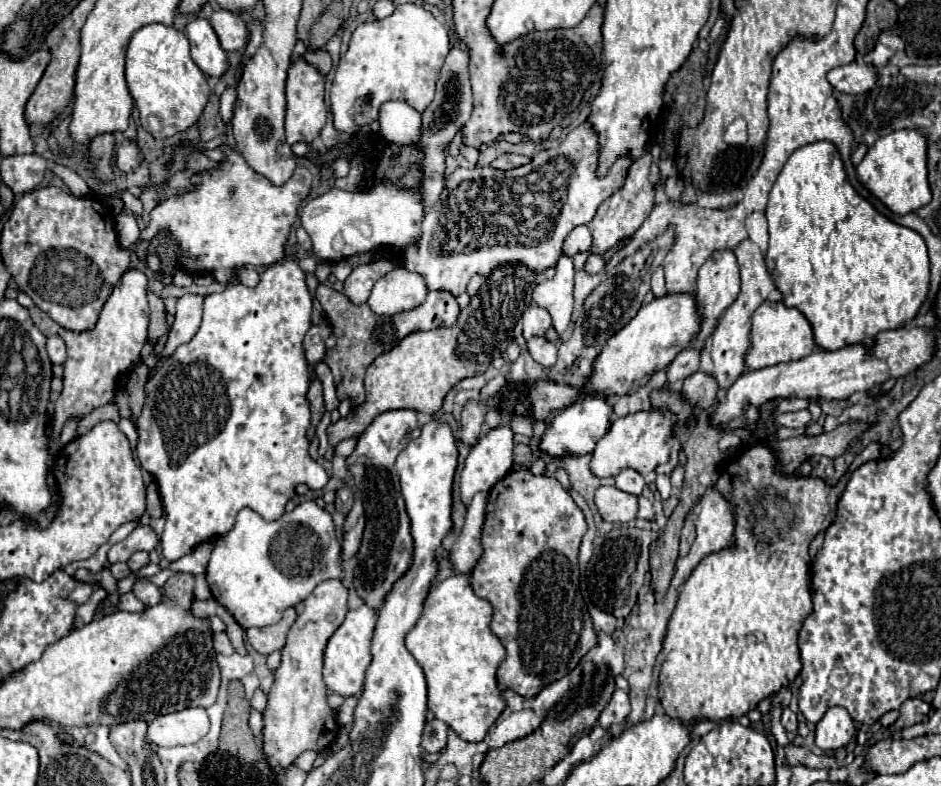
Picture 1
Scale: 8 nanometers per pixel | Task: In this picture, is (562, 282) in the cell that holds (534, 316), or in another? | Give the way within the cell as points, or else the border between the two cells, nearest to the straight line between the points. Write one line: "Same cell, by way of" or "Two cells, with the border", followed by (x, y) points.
Two cells, with the border (532, 304), (547, 309), (552, 319), (552, 326)

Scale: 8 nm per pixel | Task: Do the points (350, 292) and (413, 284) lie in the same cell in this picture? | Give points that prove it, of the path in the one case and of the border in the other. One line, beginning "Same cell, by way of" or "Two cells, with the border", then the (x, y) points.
Two cells, with the border (367, 302), (375, 283), (381, 277), (385, 277), (387, 273), (390, 273), (396, 264)

